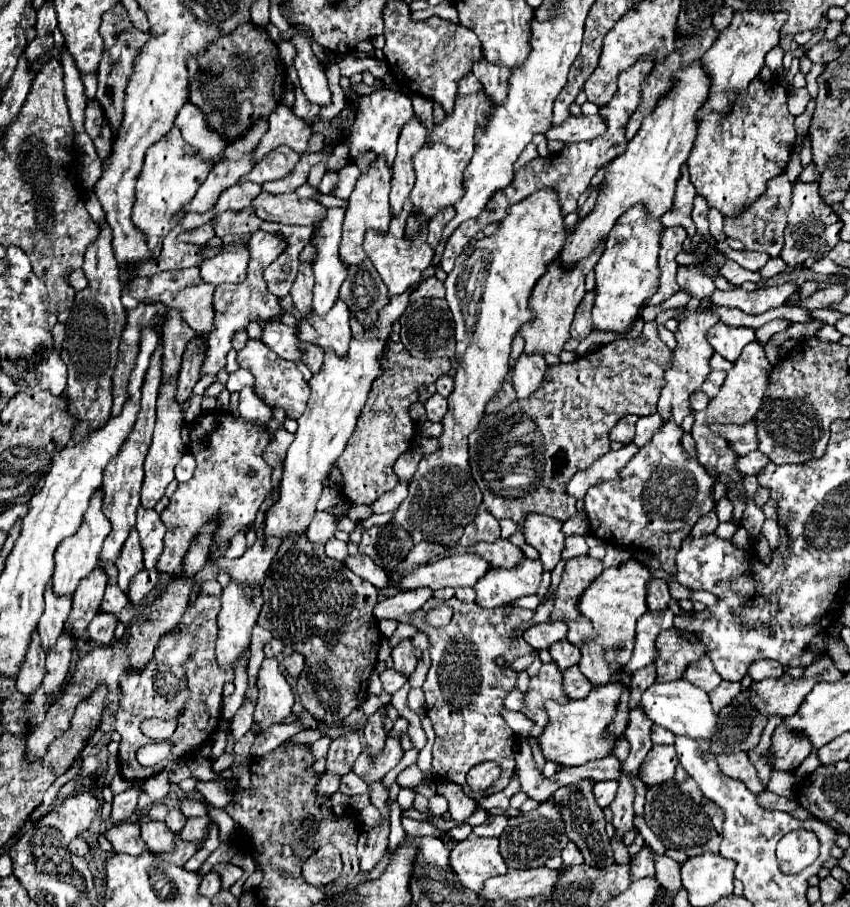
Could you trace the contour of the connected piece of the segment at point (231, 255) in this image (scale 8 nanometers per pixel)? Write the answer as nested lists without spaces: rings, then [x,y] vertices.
[[[221,245],[219,253],[213,259],[207,259],[199,265],[201,275],[207,283],[241,283],[245,279],[249,261],[247,245]]]

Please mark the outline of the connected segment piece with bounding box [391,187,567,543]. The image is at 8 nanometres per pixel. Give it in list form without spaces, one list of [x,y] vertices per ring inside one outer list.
[[[551,187],[537,189],[523,201],[507,207],[507,217],[491,237],[483,237],[465,247],[445,279],[445,299],[457,331],[459,369],[455,389],[447,399],[449,411],[443,419],[443,435],[439,437],[441,449],[423,455],[409,483],[409,495],[391,519],[407,527],[413,543],[423,539],[453,539],[457,543],[481,505],[481,491],[471,477],[467,437],[475,431],[479,419],[483,419],[487,401],[501,389],[509,371],[511,339],[533,317],[529,309],[531,289],[547,271],[547,265],[559,257],[565,237],[557,193]]]

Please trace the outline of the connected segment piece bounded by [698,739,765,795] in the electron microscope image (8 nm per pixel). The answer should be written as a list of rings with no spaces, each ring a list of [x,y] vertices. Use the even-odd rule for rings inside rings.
[[[698,740],[700,749],[715,759],[719,763],[719,769],[727,775],[727,777],[735,777],[739,781],[743,781],[747,785],[747,789],[755,795],[765,791],[765,785],[761,783],[761,779],[757,777],[755,767],[751,765],[747,753],[723,753],[723,755],[714,755],[709,751],[710,744],[708,741]]]

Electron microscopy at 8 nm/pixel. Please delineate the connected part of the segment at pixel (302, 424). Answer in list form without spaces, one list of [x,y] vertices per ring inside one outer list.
[[[411,287],[399,297],[391,297],[389,305],[385,305],[377,313],[377,321],[371,329],[363,331],[361,339],[351,339],[349,351],[345,357],[335,355],[335,351],[325,351],[323,367],[319,373],[315,373],[307,383],[311,387],[311,395],[307,401],[307,409],[297,419],[299,429],[295,433],[295,439],[287,451],[287,459],[283,461],[283,479],[281,479],[281,497],[279,501],[267,511],[265,519],[265,535],[281,537],[297,535],[307,529],[311,523],[311,515],[315,513],[315,503],[319,501],[323,481],[327,481],[327,475],[331,471],[333,461],[343,453],[343,447],[347,445],[347,439],[351,437],[351,431],[355,429],[357,417],[367,401],[371,383],[383,375],[381,357],[387,349],[391,323],[403,315],[403,311],[409,305],[409,295],[417,287]]]

